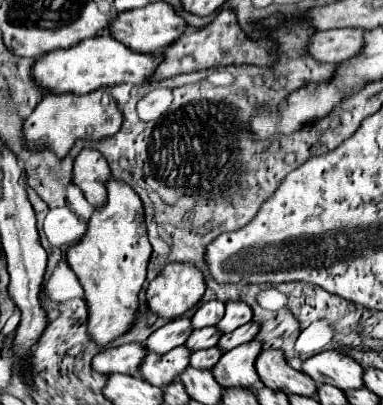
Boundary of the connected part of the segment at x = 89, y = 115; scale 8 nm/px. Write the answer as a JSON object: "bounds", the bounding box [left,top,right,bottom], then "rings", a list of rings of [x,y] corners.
{"bounds":[23,88,123,160],"rings":[[[99,88],[83,96],[47,94],[23,124],[23,144],[31,152],[49,150],[59,160],[63,160],[69,154],[69,150],[75,146],[77,140],[99,142],[103,138],[111,138],[111,134],[117,134],[121,124],[123,124],[123,116],[109,88]]]}

